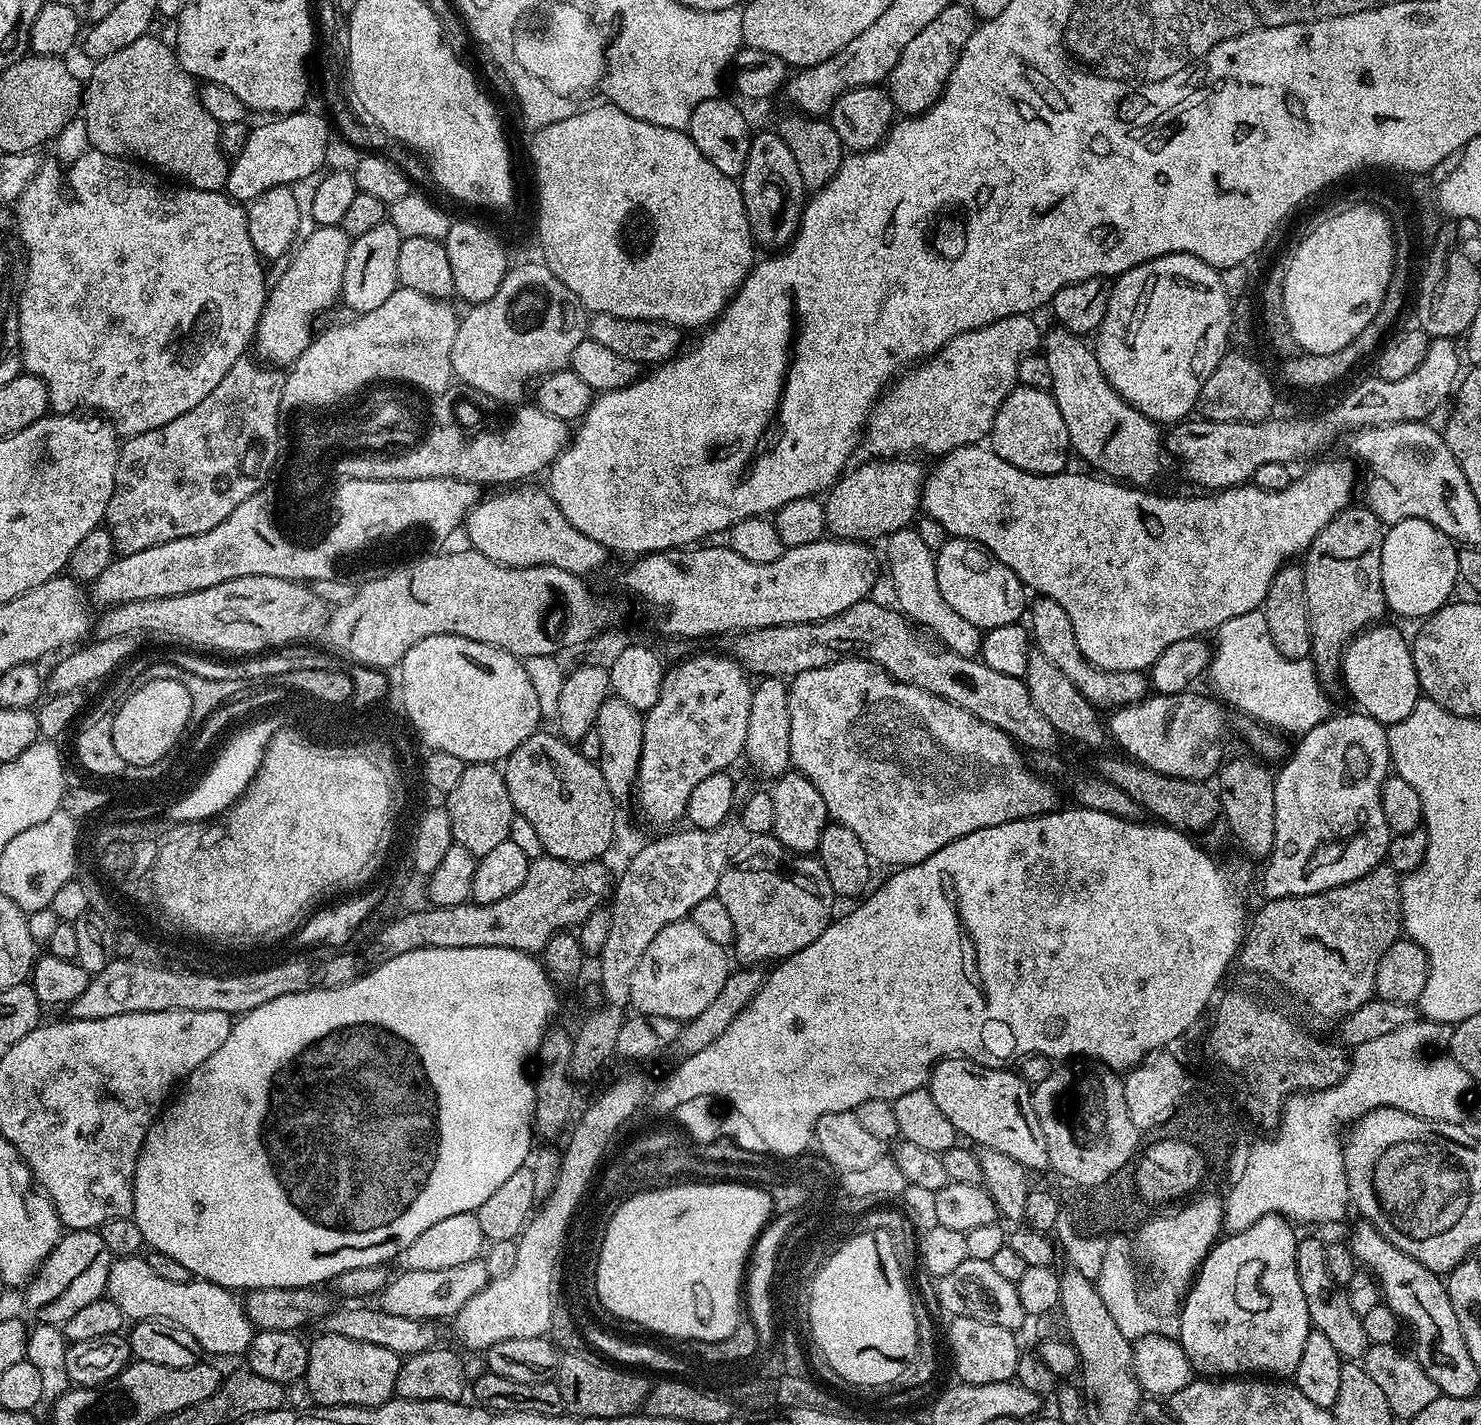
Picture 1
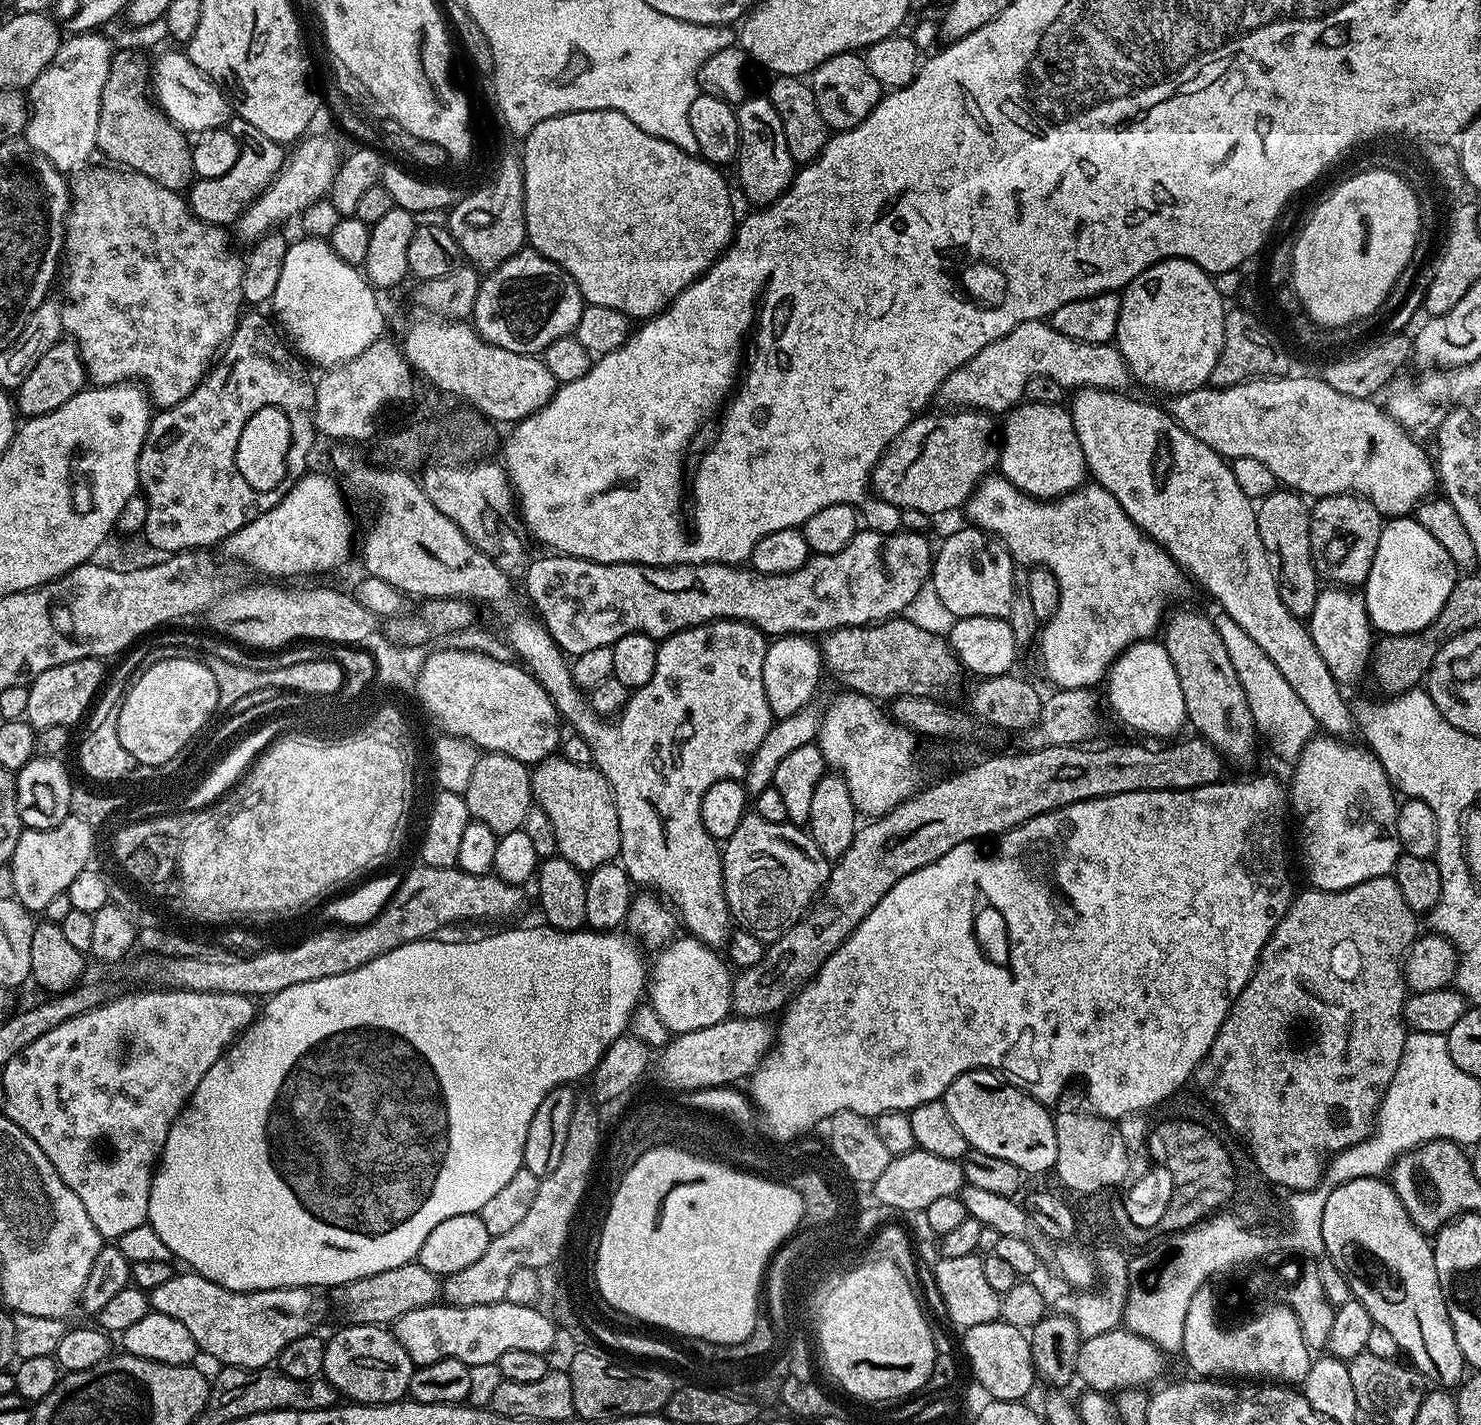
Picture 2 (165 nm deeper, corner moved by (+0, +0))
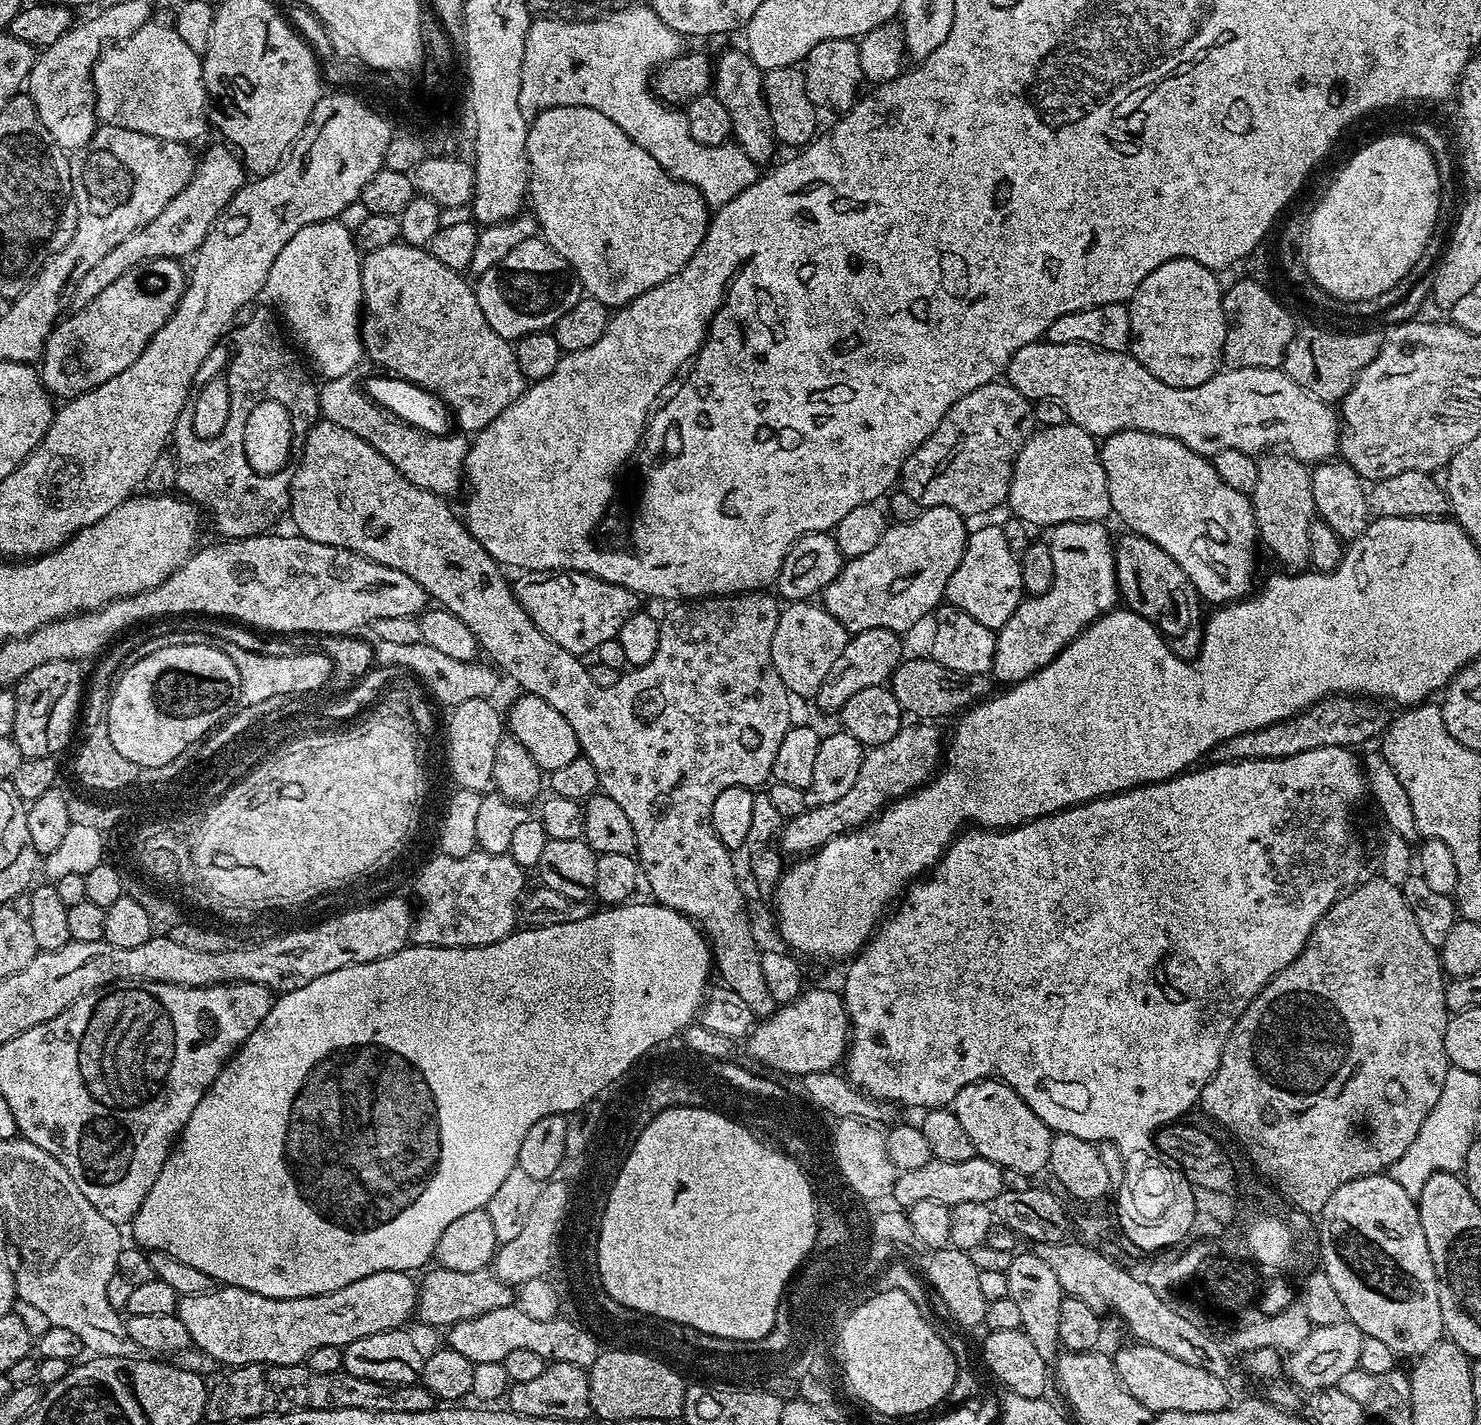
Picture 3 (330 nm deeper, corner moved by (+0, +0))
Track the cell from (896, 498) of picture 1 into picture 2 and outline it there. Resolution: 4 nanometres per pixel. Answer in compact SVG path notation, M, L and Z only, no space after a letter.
M944 410L941 416L928 416L929 414L917 415L916 419L908 423L908 428L898 434L898 438L888 447L884 456L876 464L875 470L872 471L871 491L882 500L892 503L894 507L909 508L910 510L922 510L929 514L936 512L952 512L955 508L963 509L972 497L972 492L977 488L987 476L993 475L994 469L1000 463L1000 446L998 443L998 424L995 424L993 417L987 412L978 412L975 410Z

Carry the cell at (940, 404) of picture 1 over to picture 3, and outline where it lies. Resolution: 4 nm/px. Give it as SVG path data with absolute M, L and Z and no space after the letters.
M1037 342L1030 346L1022 346L1022 350L1018 350L1010 358L1006 369L1006 380L1014 386L1014 390L1018 390L1018 394L1022 394L1027 400L1056 400L1066 410L1069 421L1078 426L1082 426L1082 430L1086 430L1091 436L1103 438L1105 436L1113 436L1115 432L1122 430L1142 430L1143 432L1153 432L1154 434L1162 434L1166 438L1174 438L1181 440L1186 446L1190 446L1190 450L1194 450L1197 454L1204 457L1217 456L1222 450L1242 450L1253 454L1264 454L1269 450L1283 449L1289 456L1293 456L1296 460L1300 460L1303 464L1315 466L1321 462L1328 462L1337 455L1340 447L1340 426L1341 421L1338 419L1338 412L1331 404L1326 404L1324 401L1314 398L1306 390L1302 390L1302 386L1298 386L1298 382L1294 382L1280 368L1228 368L1216 372L1206 382L1202 382L1202 386L1194 386L1193 388L1175 388L1174 386L1166 386L1166 382L1158 382L1158 378L1154 378L1154 374L1150 374L1150 370L1146 370L1146 366L1142 366L1136 361L1135 356L1128 352L1107 352L1104 348L1095 348L1089 344L1050 344L1047 342Z

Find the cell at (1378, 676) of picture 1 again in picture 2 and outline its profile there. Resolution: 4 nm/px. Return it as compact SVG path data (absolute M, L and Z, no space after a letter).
M1324 586L1316 595L1314 610L1306 618L1306 627L1313 638L1322 661L1330 666L1337 684L1347 686L1370 668L1374 647L1374 629L1368 622L1364 597L1348 586Z

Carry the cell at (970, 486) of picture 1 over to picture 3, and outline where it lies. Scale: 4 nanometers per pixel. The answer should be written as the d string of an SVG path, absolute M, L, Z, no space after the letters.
M1066 522L1051 529L1049 536L1052 537L1047 537L1046 543L1050 546L1050 554L1054 554L1054 582L1048 593L1039 601L1041 610L1048 616L1017 614L996 632L996 649L991 675L997 681L1000 679L1008 680L1004 682L1015 682L1030 678L1035 672L1045 668L1071 640L1076 639L1079 632L1091 626L1098 617L1104 616L1117 607L1114 540L1113 537L1108 537L1104 527L1105 525L1100 522Z

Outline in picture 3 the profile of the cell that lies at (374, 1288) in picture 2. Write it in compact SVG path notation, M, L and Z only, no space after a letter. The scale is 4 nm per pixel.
M432 1266L423 1273L424 1277L419 1277L418 1291L416 1293L415 1315L420 1316L424 1324L433 1324L441 1330L458 1322L466 1322L470 1318L478 1318L480 1314L490 1314L490 1310L509 1307L514 1300L514 1292L509 1285L503 1284L492 1270L446 1270L439 1266Z

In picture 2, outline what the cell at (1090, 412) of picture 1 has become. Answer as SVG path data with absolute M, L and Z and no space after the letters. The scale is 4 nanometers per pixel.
M1078 388L1075 389L1076 396L1070 400L1070 411L1072 413L1072 421L1074 422L1074 434L1078 434L1078 443L1082 446L1082 454L1086 458L1086 466L1088 467L1088 476L1095 483L1100 484L1106 490L1110 490L1110 494L1114 494L1114 498L1118 498L1118 502L1122 506L1122 510L1126 510L1126 514L1135 522L1142 531L1149 536L1155 544L1159 544L1164 551L1169 552L1174 557L1177 564L1184 569L1189 577L1193 578L1220 604L1220 610L1228 617L1234 619L1242 630L1246 630L1253 638L1258 646L1262 647L1263 652L1277 666L1282 678L1286 678L1286 682L1290 682L1290 690L1294 690L1294 694L1298 694L1298 698L1302 698L1302 702L1306 704L1306 710L1310 710L1310 714L1314 714L1317 725L1330 737L1348 738L1351 732L1354 732L1354 721L1352 719L1352 710L1349 701L1344 701L1341 685L1337 684L1334 674L1330 674L1330 666L1326 666L1326 662L1322 661L1317 647L1314 646L1313 638L1309 634L1307 627L1299 617L1294 617L1286 610L1285 603L1278 594L1276 572L1270 566L1269 556L1266 554L1265 547L1262 546L1262 540L1258 534L1256 508L1254 502L1239 489L1238 482L1235 481L1233 470L1229 461L1211 450L1210 446L1206 446L1204 442L1199 442L1198 438L1194 438L1194 434L1187 432L1180 423L1172 417L1163 407L1160 408L1156 404L1147 404L1144 400L1135 400L1132 396L1124 396L1123 391L1108 392L1105 388Z

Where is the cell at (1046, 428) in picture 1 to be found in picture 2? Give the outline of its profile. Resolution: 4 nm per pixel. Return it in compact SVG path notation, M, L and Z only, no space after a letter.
M1021 403L1002 424L999 475L1036 500L1056 500L1081 487L1088 476L1086 458L1074 434L1072 413L1058 404Z

